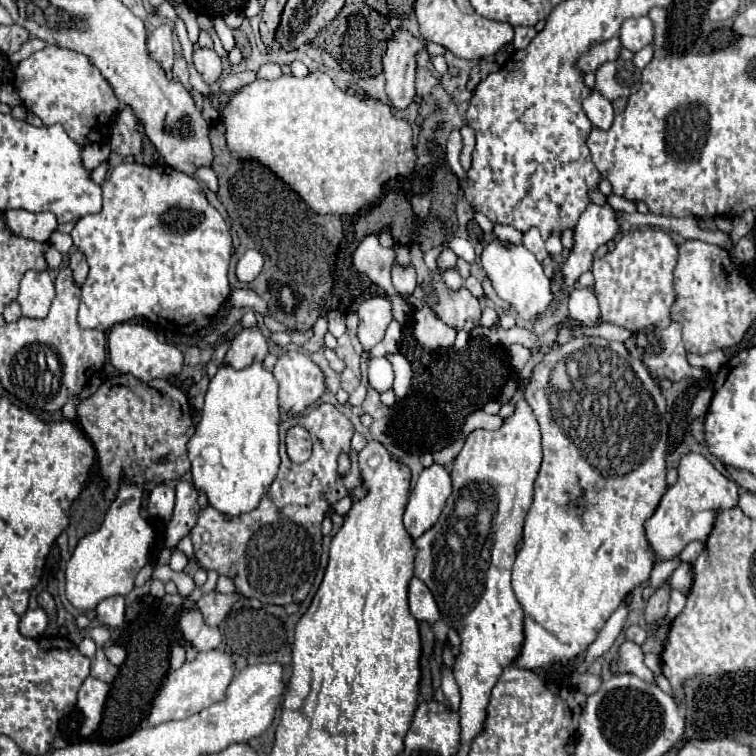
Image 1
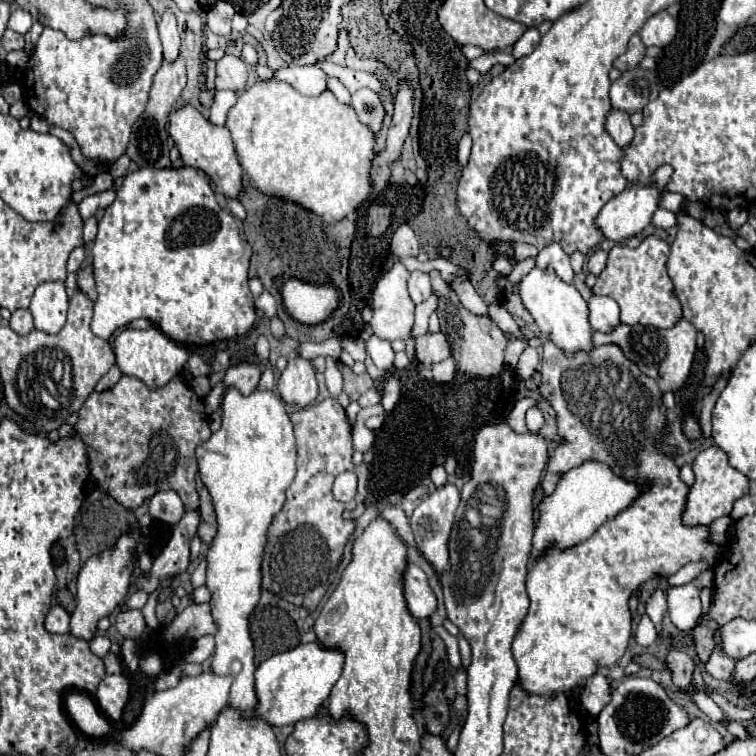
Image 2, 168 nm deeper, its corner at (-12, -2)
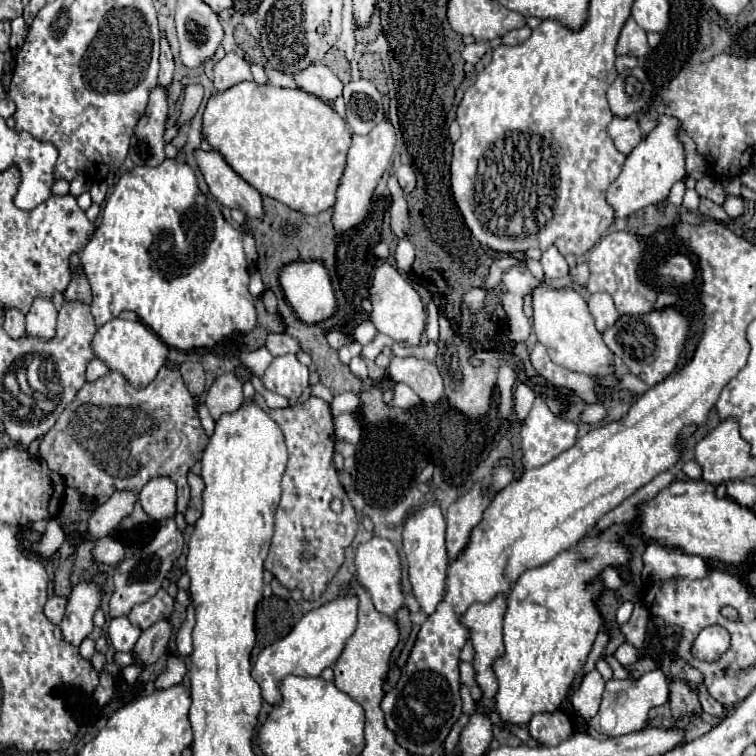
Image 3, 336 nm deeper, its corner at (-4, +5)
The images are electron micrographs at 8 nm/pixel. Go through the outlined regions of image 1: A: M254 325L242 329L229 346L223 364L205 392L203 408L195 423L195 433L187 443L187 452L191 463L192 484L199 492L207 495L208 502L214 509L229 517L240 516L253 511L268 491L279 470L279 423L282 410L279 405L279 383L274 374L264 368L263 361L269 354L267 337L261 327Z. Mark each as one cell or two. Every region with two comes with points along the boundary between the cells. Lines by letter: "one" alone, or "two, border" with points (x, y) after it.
A: two, border (262, 362), (253, 361), (242, 368), (235, 368), (226, 363), (223, 364)

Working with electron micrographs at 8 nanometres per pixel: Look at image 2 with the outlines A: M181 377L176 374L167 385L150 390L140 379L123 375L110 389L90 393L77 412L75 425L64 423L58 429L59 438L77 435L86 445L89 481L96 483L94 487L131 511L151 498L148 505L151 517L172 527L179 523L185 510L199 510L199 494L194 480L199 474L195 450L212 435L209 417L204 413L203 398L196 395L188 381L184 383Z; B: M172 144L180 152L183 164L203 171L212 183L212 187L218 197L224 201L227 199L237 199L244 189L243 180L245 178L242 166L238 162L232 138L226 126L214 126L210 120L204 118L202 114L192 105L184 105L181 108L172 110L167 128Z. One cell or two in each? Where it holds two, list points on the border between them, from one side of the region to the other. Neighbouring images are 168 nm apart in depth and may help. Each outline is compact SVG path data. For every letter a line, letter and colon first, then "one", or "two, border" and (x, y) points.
A: two, border (150, 497), (158, 490), (171, 489), (181, 499), (185, 509)
B: one

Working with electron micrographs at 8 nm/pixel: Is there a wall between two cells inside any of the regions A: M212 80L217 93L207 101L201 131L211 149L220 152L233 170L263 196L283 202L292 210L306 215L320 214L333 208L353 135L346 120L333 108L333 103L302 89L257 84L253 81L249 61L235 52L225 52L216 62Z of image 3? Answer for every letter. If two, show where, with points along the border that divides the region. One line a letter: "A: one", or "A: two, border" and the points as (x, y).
A: two, border (252, 81), (239, 81), (217, 93)

